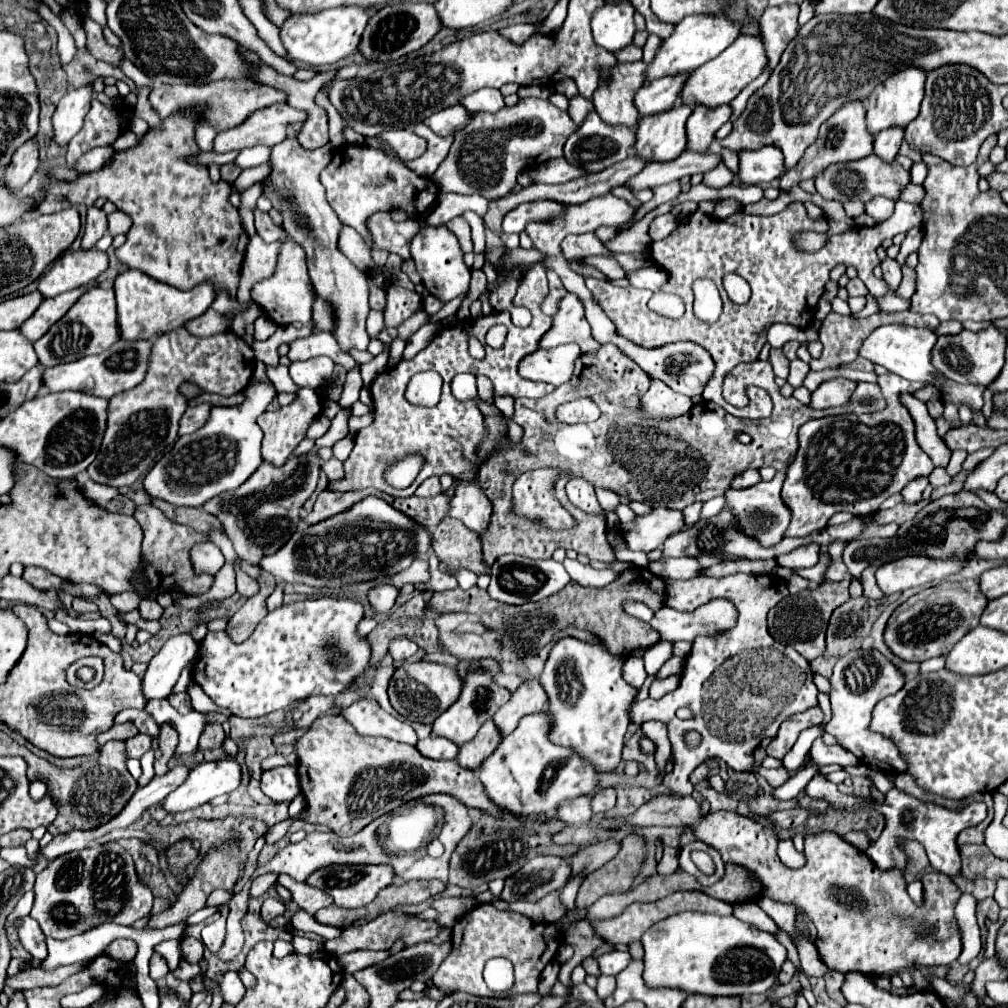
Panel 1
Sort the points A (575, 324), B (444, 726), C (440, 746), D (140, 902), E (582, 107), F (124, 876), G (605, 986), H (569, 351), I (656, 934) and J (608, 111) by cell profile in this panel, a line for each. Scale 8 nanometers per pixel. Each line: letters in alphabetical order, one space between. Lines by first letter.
A
B
C
D F
E
G
H
I
J

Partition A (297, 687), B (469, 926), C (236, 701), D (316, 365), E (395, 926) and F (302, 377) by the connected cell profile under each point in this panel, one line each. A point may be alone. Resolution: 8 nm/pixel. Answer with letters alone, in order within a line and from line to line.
A C
B
D F
E

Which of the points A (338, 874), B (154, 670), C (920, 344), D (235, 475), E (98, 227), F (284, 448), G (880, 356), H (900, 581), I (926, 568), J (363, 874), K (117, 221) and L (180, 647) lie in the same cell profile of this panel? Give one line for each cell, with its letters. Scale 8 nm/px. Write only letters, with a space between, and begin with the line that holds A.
A J
B L
C G
D
E
F
H I
K

